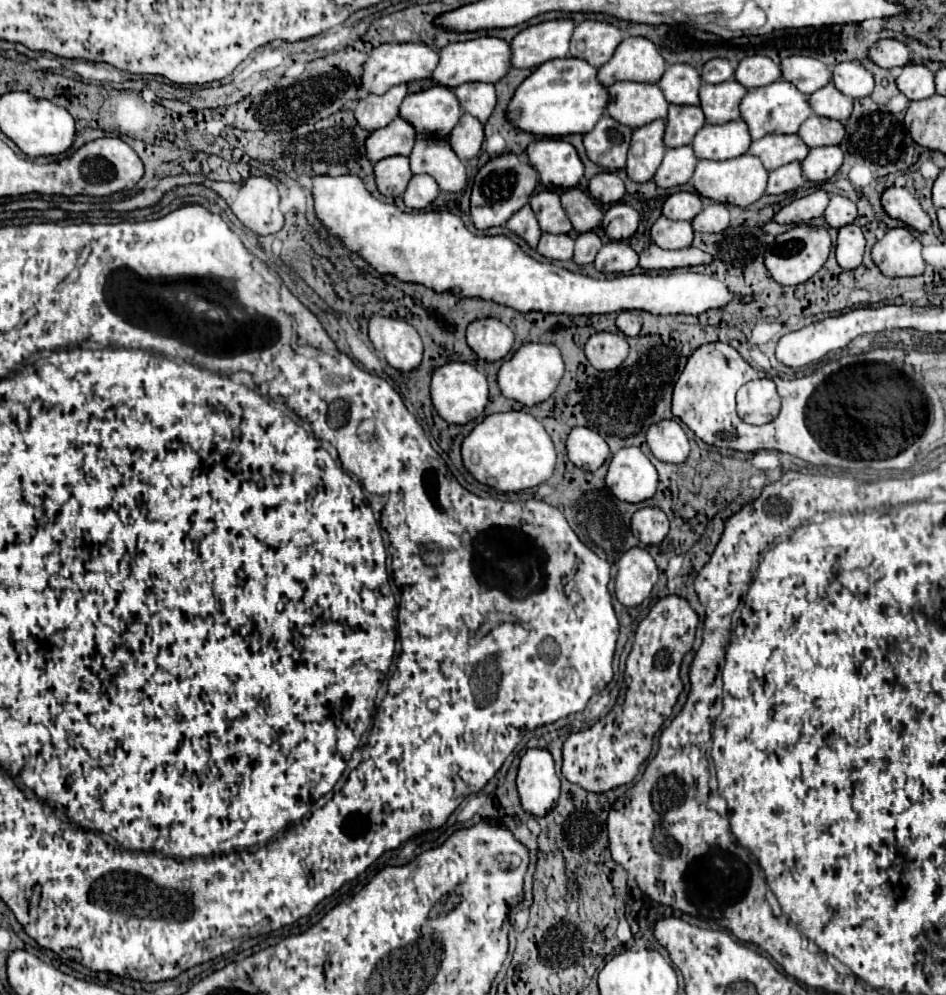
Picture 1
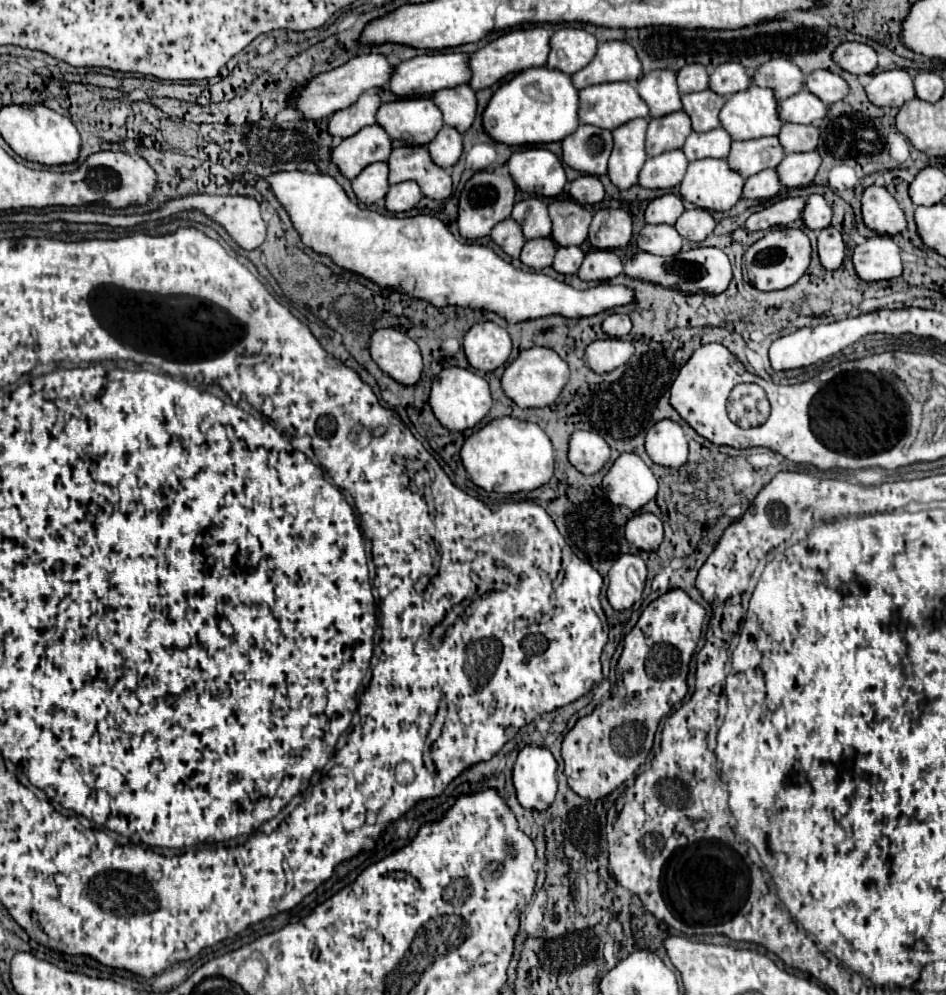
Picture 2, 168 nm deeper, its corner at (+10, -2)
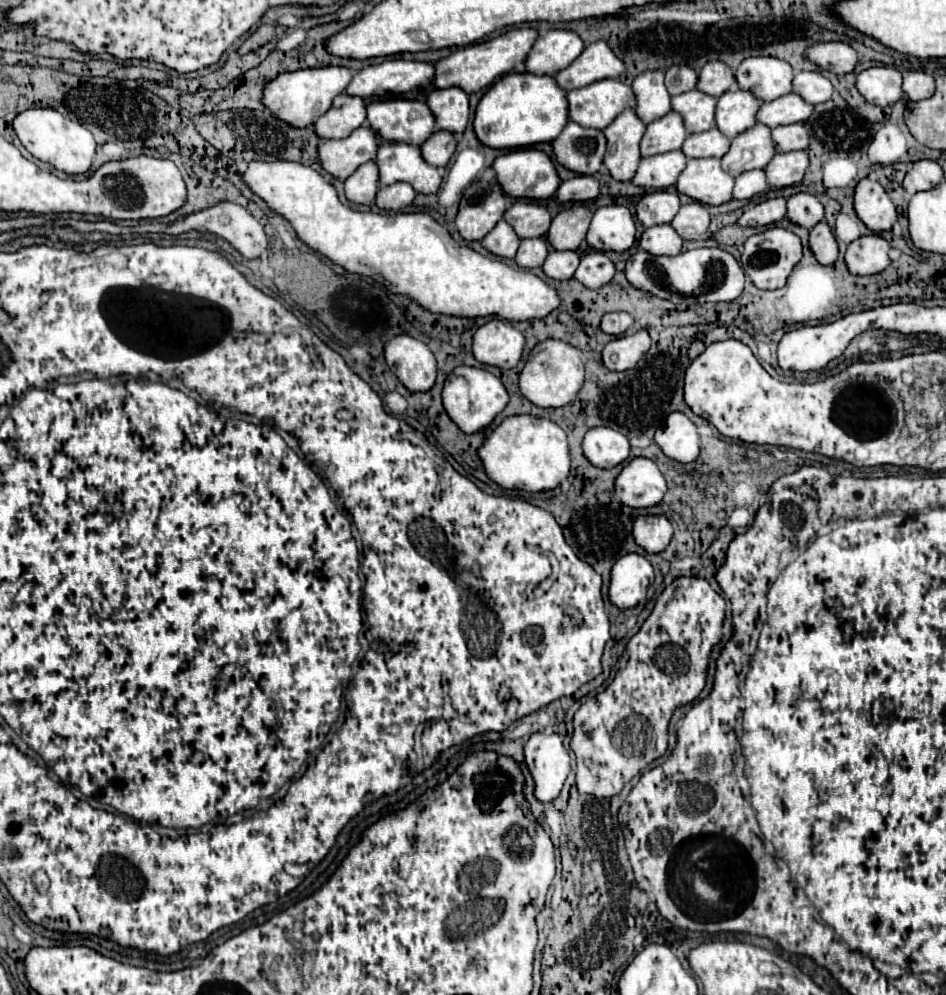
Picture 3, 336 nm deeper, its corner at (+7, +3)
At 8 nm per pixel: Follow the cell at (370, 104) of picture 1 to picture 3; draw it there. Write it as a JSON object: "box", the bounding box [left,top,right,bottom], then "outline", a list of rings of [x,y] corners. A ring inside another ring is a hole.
{"box":[315,94,367,138],"outline":[[[341,94],[333,100],[327,114],[317,118],[315,130],[319,138],[347,138],[355,128],[367,122],[367,104],[361,96]]]}

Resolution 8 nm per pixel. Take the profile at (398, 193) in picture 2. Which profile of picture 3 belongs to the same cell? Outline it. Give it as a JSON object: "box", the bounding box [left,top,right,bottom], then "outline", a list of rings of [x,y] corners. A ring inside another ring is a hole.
{"box":[375,182,417,210],"outline":[[[395,182],[391,186],[381,186],[375,204],[383,210],[401,210],[415,200],[417,192],[407,182]]]}

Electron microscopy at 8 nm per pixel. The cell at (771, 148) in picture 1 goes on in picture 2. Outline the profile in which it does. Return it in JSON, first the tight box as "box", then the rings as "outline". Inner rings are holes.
{"box":[728,137,784,179],"outline":[[[760,137],[748,141],[734,141],[728,155],[732,171],[738,171],[744,179],[760,173],[762,169],[774,169],[784,157],[784,149],[776,137]]]}

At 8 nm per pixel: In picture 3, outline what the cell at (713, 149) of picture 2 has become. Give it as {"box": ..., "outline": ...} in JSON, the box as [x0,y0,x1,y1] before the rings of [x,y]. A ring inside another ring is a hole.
{"box":[683,128,731,158],"outline":[[[711,128],[707,132],[689,134],[689,138],[683,142],[683,154],[687,158],[723,158],[731,146],[731,140],[719,132],[717,128]]]}

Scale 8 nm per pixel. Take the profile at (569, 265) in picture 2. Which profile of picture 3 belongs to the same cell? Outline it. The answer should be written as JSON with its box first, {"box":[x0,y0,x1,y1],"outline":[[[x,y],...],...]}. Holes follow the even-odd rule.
{"box":[543,250,579,280],"outline":[[[551,250],[543,264],[543,272],[555,280],[567,280],[575,274],[577,266],[579,266],[579,254],[575,250],[565,250],[565,252]]]}

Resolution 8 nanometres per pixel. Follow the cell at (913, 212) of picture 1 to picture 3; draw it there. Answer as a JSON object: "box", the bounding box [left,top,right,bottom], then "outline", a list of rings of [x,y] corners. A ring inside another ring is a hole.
{"box":[855,178,897,232],"outline":[[[863,178],[855,188],[855,212],[873,232],[891,230],[897,222],[897,210],[885,188],[871,178]]]}

